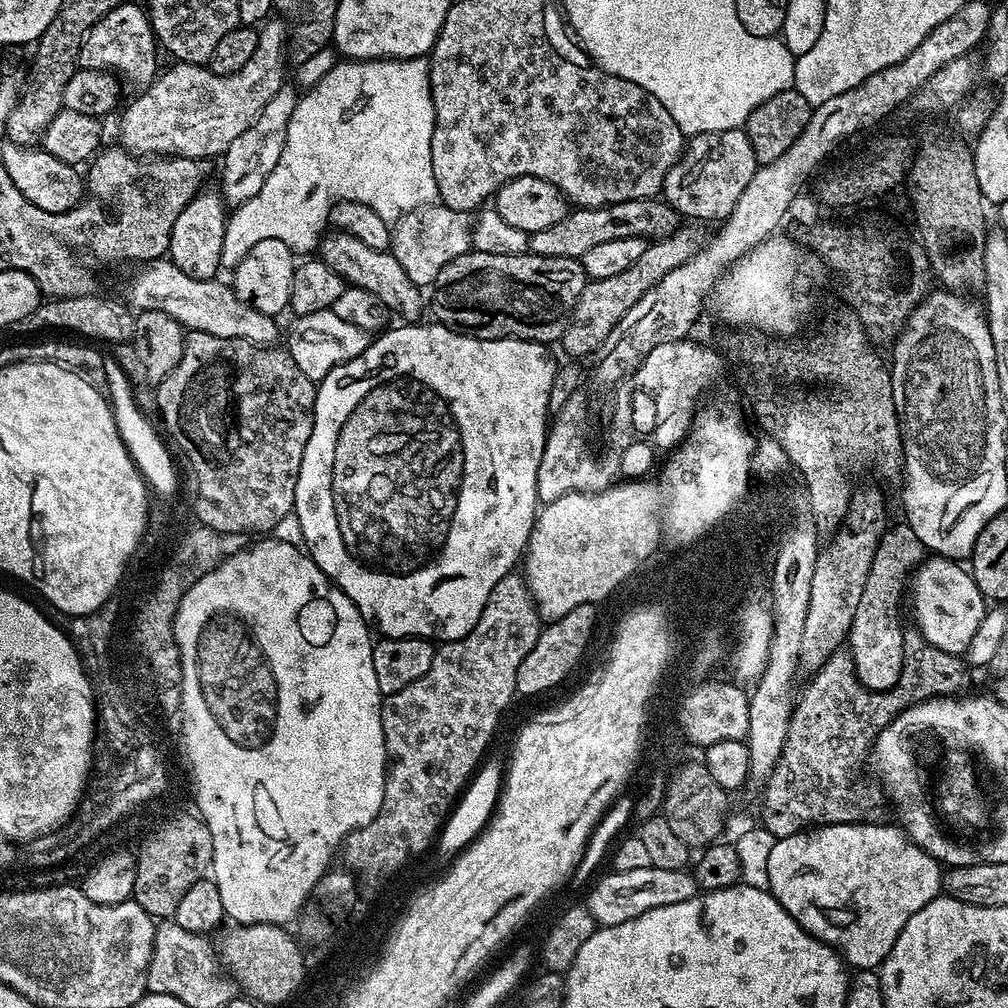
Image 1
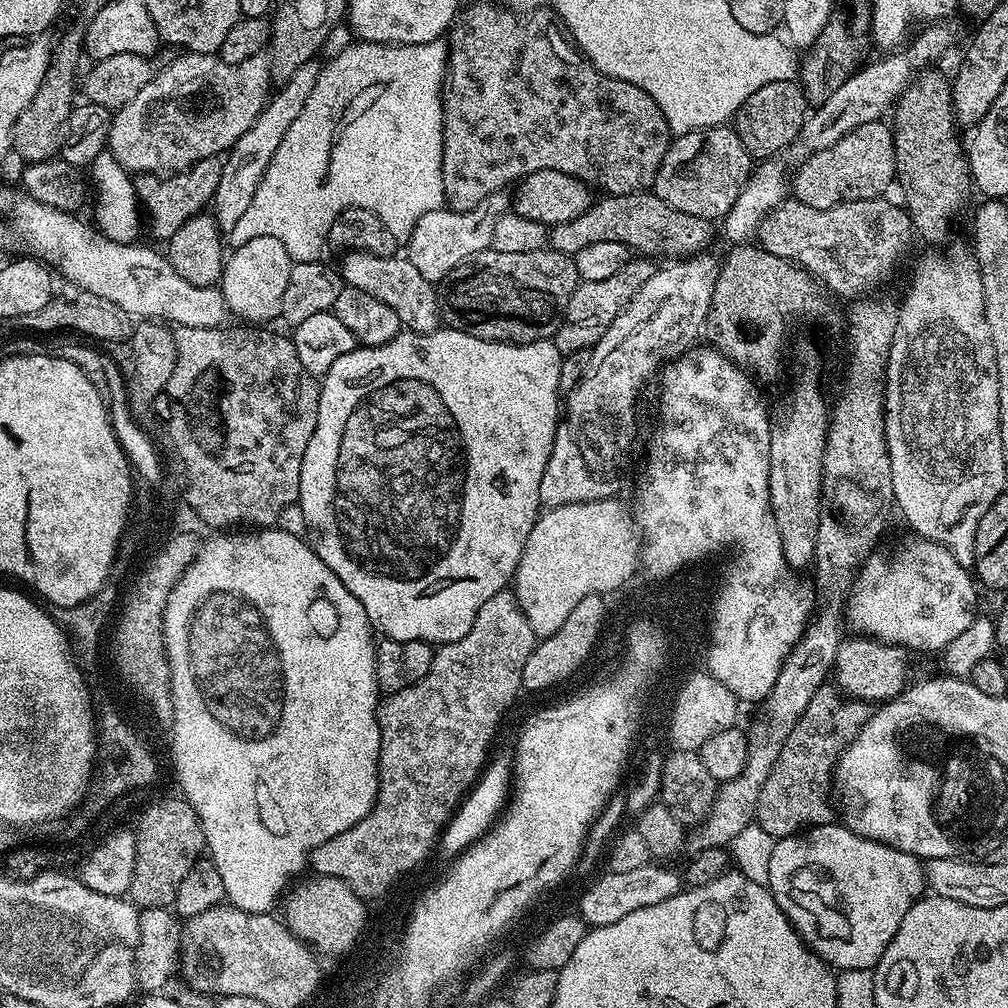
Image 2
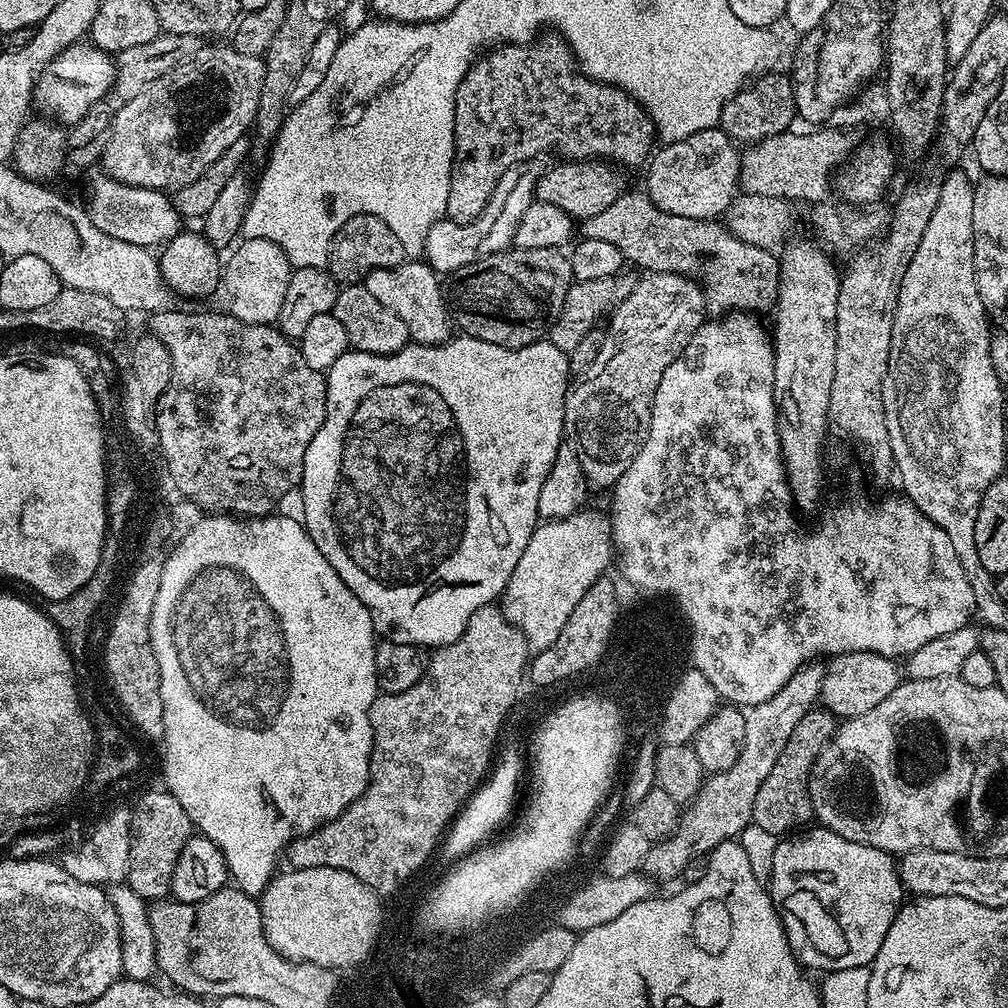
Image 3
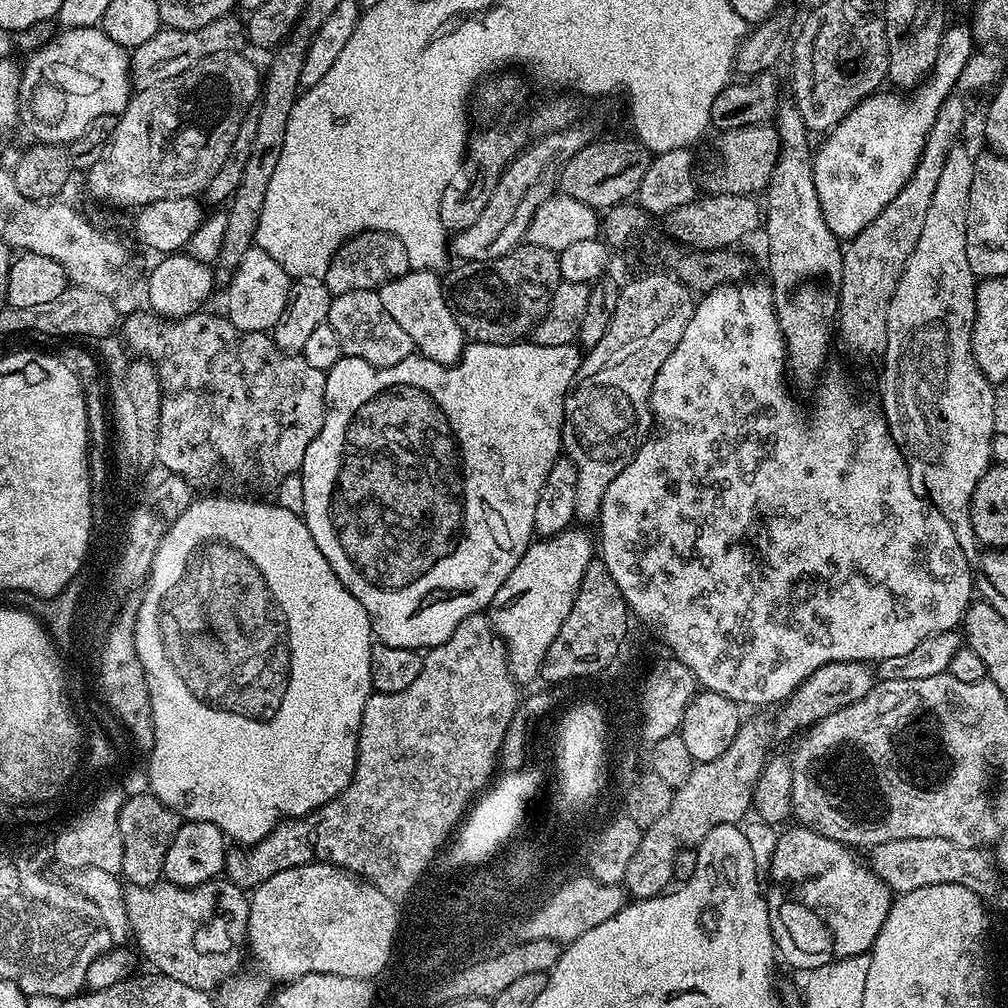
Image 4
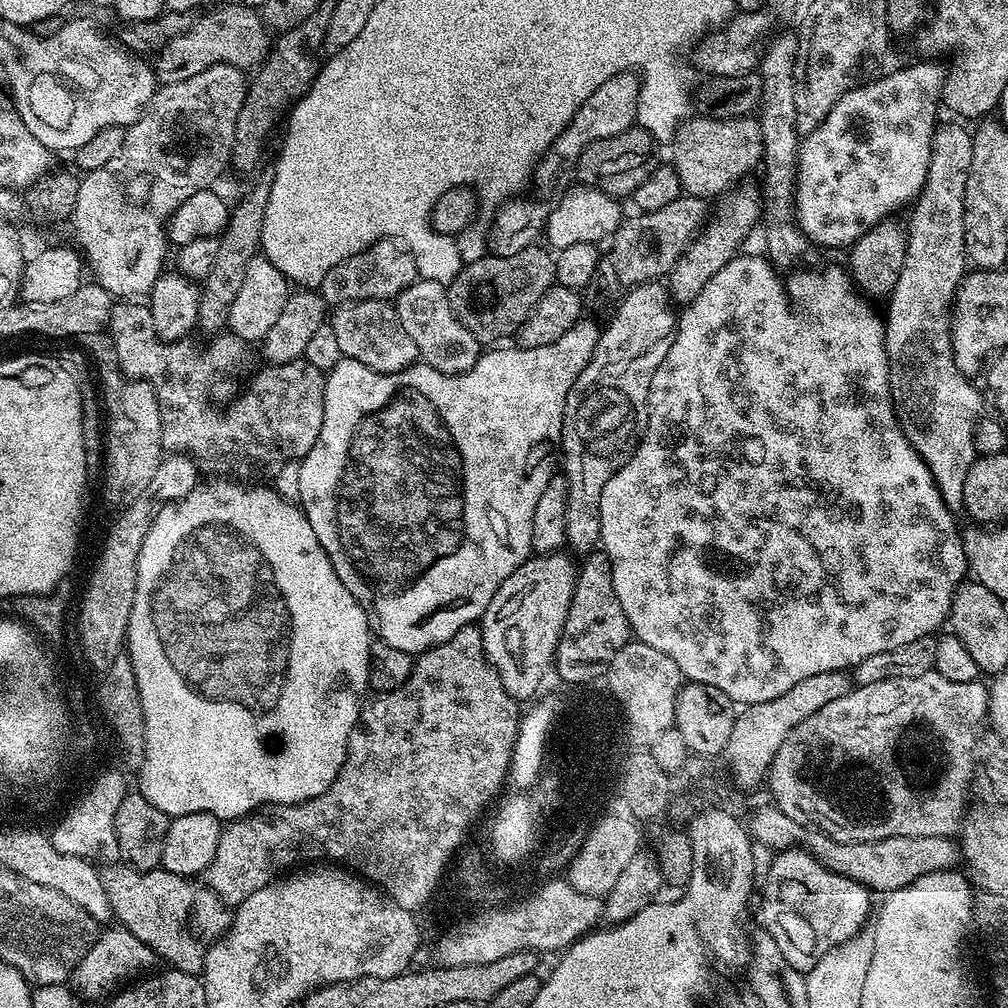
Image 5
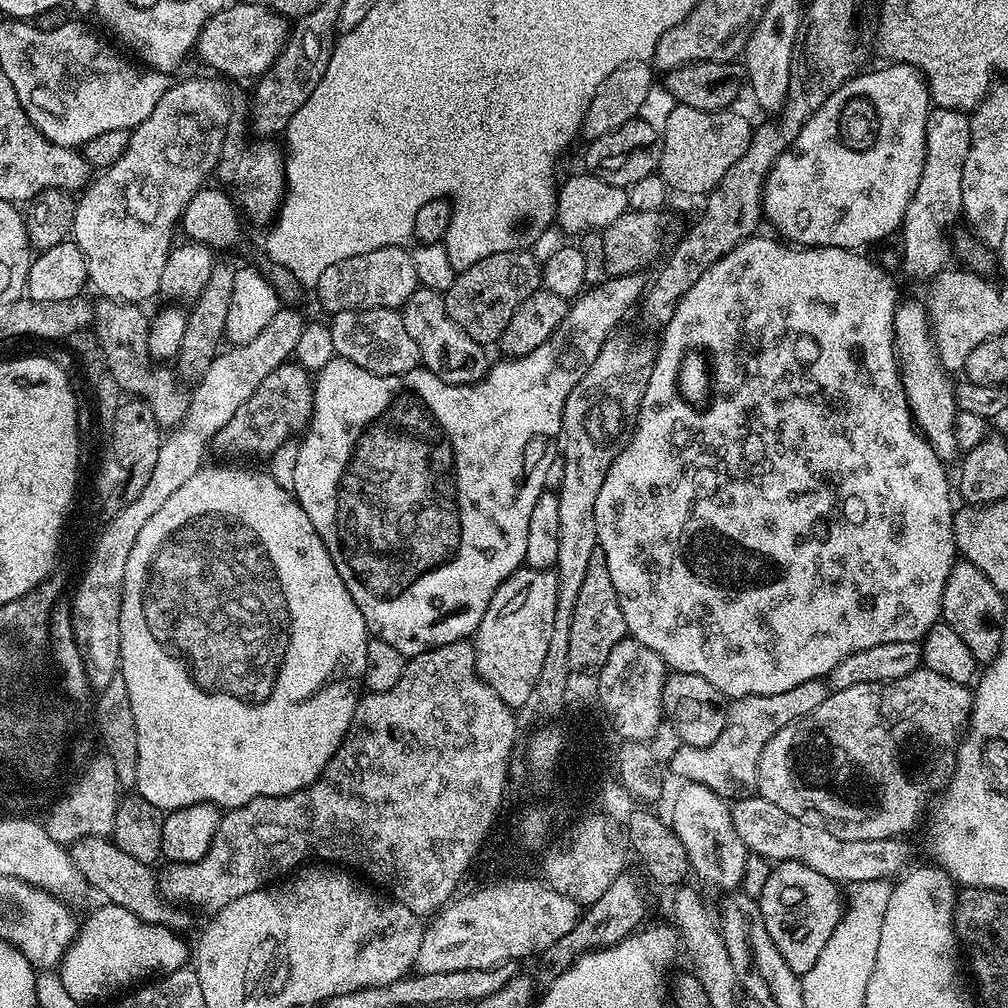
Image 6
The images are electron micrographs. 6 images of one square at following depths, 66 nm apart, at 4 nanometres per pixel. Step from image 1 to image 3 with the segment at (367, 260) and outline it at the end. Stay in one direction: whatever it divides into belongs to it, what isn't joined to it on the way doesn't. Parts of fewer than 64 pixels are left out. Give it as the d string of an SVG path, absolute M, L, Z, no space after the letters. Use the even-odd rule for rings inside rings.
M405 262L397 268L374 270L365 276L362 285L378 302L406 324L411 339L418 344L443 344L453 335L454 325L450 319L446 292L441 277L427 262Z

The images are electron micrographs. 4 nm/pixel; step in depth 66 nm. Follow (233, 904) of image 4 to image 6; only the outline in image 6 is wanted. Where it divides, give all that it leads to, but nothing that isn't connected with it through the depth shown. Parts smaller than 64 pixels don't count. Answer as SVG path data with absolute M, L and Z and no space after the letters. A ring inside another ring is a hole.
M87 836L76 840L70 851L74 866L78 866L91 887L93 884L104 895L107 903L122 906L130 910L130 914L151 924L163 924L173 930L184 930L187 926L188 916L184 913L187 911L160 893L157 873L149 865L138 862L138 858L130 858L130 854L119 848L115 840L106 836Z

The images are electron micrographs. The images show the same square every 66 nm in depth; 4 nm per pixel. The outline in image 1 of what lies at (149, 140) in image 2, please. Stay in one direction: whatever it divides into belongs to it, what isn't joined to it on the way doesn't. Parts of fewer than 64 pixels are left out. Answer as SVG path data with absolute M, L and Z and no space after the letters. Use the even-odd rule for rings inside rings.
M269 18L264 21L262 27L259 29L260 37L258 38L258 46L254 50L254 58L250 58L250 62L246 62L246 66L242 66L237 72L231 72L228 76L219 76L214 74L211 67L202 64L181 64L179 62L173 63L173 68L168 68L159 73L156 79L139 93L140 96L128 109L124 112L124 117L120 120L120 140L119 143L127 148L129 152L143 156L145 158L167 158L170 156L189 156L191 160L202 160L205 158L219 157L230 146L230 142L234 142L234 138L238 138L238 134L242 134L242 130L246 130L246 126L250 126L252 121L260 115L262 106L266 106L266 102L270 102L270 98L274 98L274 94L278 94L278 90L285 87L286 80L284 80L284 56L286 60L286 49L290 44L290 28L283 19Z

